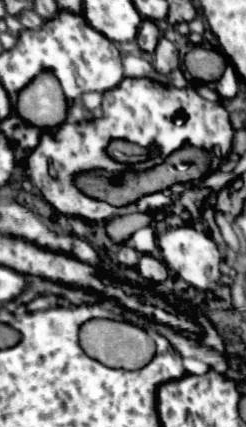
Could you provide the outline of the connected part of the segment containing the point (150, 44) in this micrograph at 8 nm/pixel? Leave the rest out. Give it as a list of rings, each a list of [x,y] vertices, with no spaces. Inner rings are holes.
[[[145,20],[145,22],[141,24],[141,30],[139,30],[139,36],[137,36],[137,42],[139,42],[139,48],[141,48],[143,52],[149,52],[149,54],[155,52],[157,42],[159,42],[159,28],[155,26],[155,22]]]

